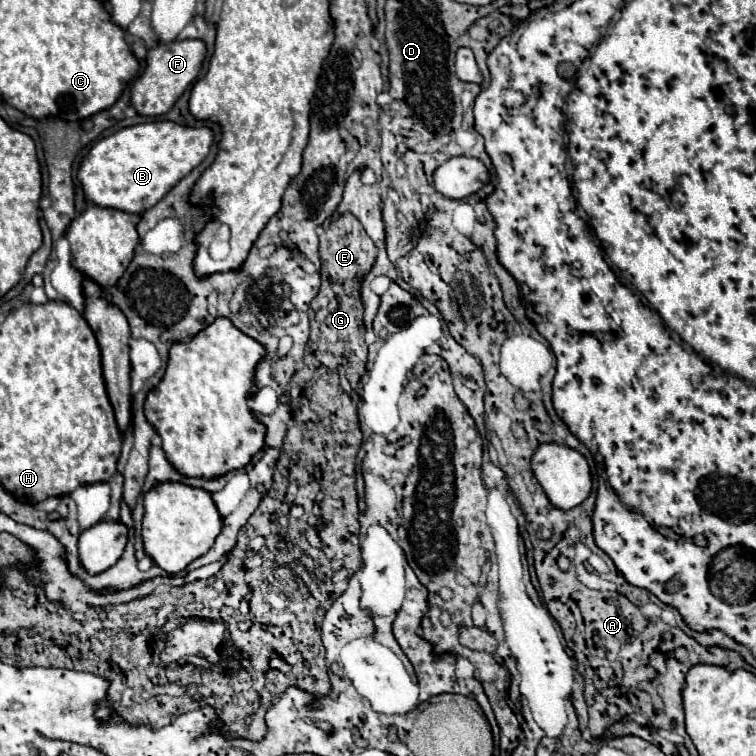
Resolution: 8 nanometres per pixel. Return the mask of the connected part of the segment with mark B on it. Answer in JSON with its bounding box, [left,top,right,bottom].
[78,120,214,212]

